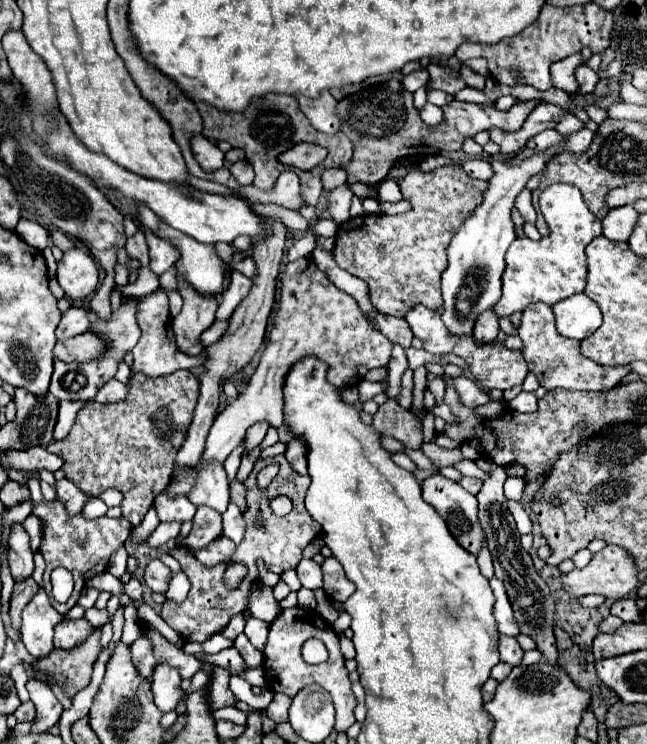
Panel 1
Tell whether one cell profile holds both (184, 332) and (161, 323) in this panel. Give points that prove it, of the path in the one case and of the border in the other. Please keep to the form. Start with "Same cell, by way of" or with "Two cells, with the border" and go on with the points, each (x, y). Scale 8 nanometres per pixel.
Two cells, with the border (172, 318), (174, 336), (179, 351), (182, 351), (187, 355), (197, 356), (200, 355), (204, 350)

